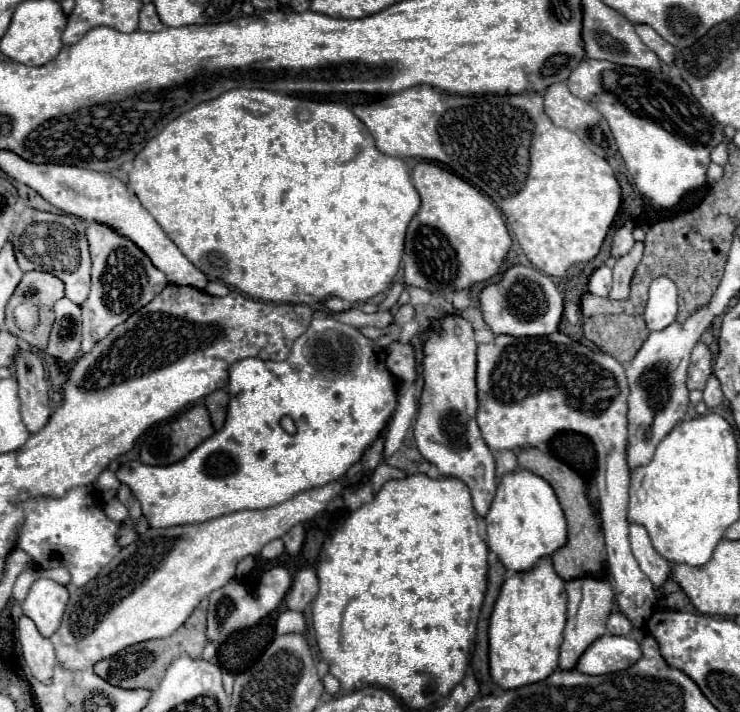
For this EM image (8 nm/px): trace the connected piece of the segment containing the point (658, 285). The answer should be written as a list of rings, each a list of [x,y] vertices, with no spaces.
[[[657,277],[649,287],[645,323],[649,331],[665,329],[677,315],[677,287],[669,277]]]

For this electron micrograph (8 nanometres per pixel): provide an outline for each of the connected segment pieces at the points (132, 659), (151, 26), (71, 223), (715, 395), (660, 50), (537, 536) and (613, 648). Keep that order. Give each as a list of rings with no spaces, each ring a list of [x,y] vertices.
[[[203,599],[199,603],[199,607],[193,611],[193,615],[185,621],[183,627],[179,627],[173,635],[163,637],[163,639],[149,639],[149,641],[141,641],[137,645],[131,645],[123,651],[119,651],[113,657],[107,657],[103,661],[99,661],[95,665],[95,673],[99,677],[103,677],[105,681],[123,687],[123,689],[137,689],[137,687],[147,687],[147,689],[155,689],[159,685],[159,681],[163,679],[167,667],[171,665],[173,659],[177,659],[179,655],[189,655],[189,657],[201,657],[205,643],[207,643],[207,599]]]
[[[147,3],[147,5],[141,9],[139,29],[141,29],[141,31],[159,31],[159,29],[165,29],[165,25],[161,23],[161,19],[159,19],[153,3]]]
[[[25,209],[15,229],[9,237],[15,259],[21,267],[21,271],[47,271],[55,277],[59,277],[65,283],[65,295],[81,305],[87,299],[89,293],[89,273],[91,273],[91,259],[89,259],[89,247],[85,239],[85,223],[79,217],[73,215],[53,215],[37,209]]]
[[[711,375],[711,379],[707,381],[707,387],[703,391],[703,401],[705,401],[705,405],[709,409],[717,407],[723,401],[723,391],[721,391],[721,385],[719,385],[719,381],[717,381],[715,375]]]
[[[635,25],[637,35],[641,37],[641,41],[667,65],[671,65],[675,61],[675,47],[671,43],[667,43],[663,37],[659,37],[649,25]]]
[[[517,469],[515,473],[503,475],[485,523],[489,549],[497,553],[505,569],[513,573],[531,569],[537,561],[551,557],[555,549],[561,549],[567,543],[567,523],[551,485],[527,469]]]
[[[603,635],[579,659],[577,671],[587,675],[603,675],[631,667],[641,657],[637,641],[627,637]]]

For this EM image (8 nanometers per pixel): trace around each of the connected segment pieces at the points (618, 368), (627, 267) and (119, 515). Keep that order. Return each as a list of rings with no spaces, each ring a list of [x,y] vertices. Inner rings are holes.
[[[565,333],[521,339],[511,335],[497,335],[491,343],[479,345],[477,389],[477,423],[485,443],[495,451],[537,447],[559,431],[581,433],[593,441],[599,459],[595,489],[599,493],[599,511],[615,599],[633,627],[643,627],[653,613],[657,595],[649,577],[635,561],[627,537],[627,503],[631,479],[625,461],[629,385],[623,365],[607,353],[591,351]],[[541,383],[549,383],[549,387],[541,389]]]
[[[635,243],[635,247],[627,255],[623,255],[615,261],[613,287],[609,291],[609,299],[627,299],[629,297],[631,277],[635,273],[637,263],[641,261],[641,255],[643,255],[643,243]]]
[[[111,499],[111,501],[107,501],[107,503],[105,503],[105,513],[107,513],[107,517],[113,519],[113,521],[123,521],[123,519],[129,517],[127,507],[125,507],[119,499]]]

